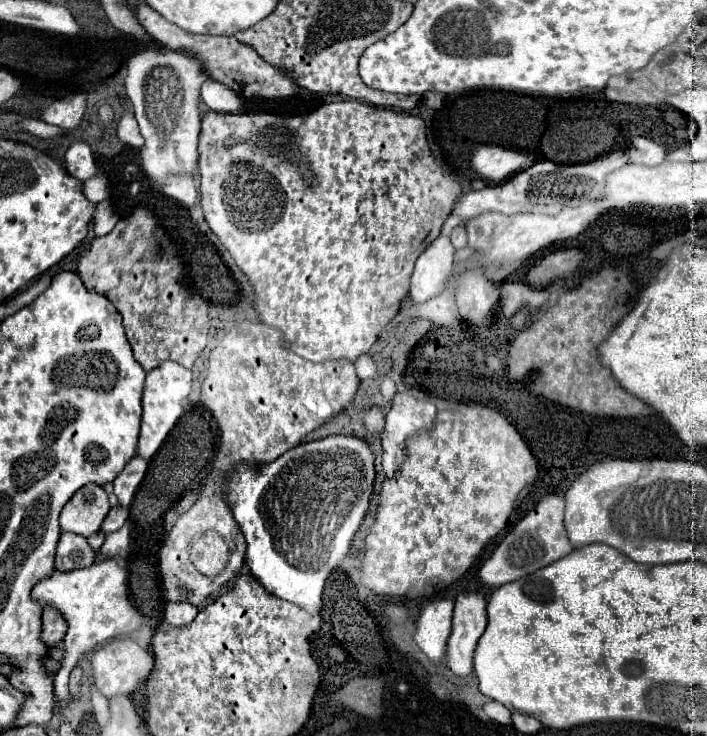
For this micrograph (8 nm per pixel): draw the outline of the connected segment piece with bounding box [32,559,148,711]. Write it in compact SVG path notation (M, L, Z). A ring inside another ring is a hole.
M116 559L94 561L90 567L76 569L70 573L56 571L52 577L36 585L32 597L36 597L36 601L40 601L42 605L52 605L60 609L60 613L64 613L64 619L68 621L68 633L64 637L66 659L54 679L58 711L64 711L70 703L68 675L74 669L74 665L80 661L80 657L114 637L124 637L138 631L148 621L148 617L140 615L140 611L132 605L126 589L126 569Z

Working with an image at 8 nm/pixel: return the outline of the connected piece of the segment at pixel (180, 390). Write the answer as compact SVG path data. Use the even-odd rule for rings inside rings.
M164 361L156 369L152 369L146 377L144 395L142 395L142 429L140 429L140 443L138 443L138 455L140 457L152 457L162 441L166 439L168 431L176 425L176 421L182 415L182 401L188 397L192 387L192 371L184 369L182 365L176 365L174 361Z

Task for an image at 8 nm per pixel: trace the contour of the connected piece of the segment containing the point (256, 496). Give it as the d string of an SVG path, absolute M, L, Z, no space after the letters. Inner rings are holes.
M332 435L326 439L298 445L272 463L240 463L224 479L224 499L246 539L246 565L250 573L278 599L290 601L316 615L320 595L328 575L350 553L350 541L356 535L368 511L374 483L372 445L352 435Z

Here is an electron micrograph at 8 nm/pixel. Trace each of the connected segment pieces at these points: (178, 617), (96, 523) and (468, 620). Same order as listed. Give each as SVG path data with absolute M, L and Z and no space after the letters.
M166 603L164 607L164 621L168 621L174 627L190 625L192 619L196 617L198 607L190 603Z
M88 483L82 489L78 489L78 493L64 505L60 513L60 527L62 531L88 537L100 531L100 525L108 511L108 493L100 485Z
M480 591L456 597L452 633L446 645L446 665L456 677L472 673L474 649L486 629L486 597Z

